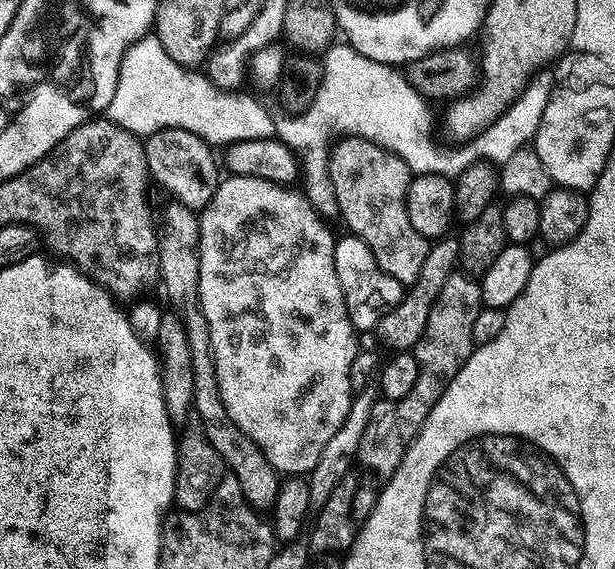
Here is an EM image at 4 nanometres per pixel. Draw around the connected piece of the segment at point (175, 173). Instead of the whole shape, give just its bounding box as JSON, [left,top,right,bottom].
[144,127,221,211]

